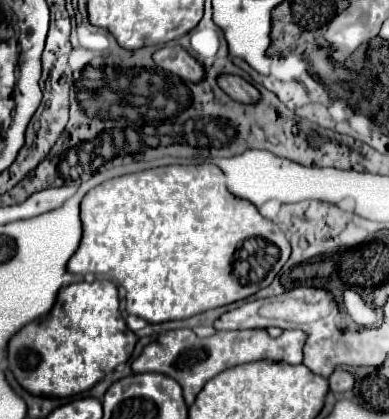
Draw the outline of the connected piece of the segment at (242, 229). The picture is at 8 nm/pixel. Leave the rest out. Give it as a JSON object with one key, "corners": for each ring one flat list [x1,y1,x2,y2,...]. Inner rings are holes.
{"corners":[[215,164,161,166,161,168,151,168,151,170,143,170,143,172,135,172,135,174,125,174,125,176,101,182,99,186,89,190,89,194,83,196,83,200,81,200,81,224,83,224,83,238,81,238,81,244,79,244,77,252,69,258,67,270,73,272,73,274,81,274,81,276,85,276,85,274,107,276,113,282,121,284,127,290,127,306,125,306,127,314,139,316,139,318,143,318,147,322,167,322,167,320,191,318,191,316,201,314,205,310,243,300,243,298,255,294,257,290,269,286,273,282,273,278,279,274,279,270,283,268,283,264,287,262,287,258,289,258,289,242,287,242,287,238,283,238,283,232,279,230,279,226,273,224,271,220,263,218,251,202,235,198,225,188,225,174],[249,238,257,240,257,246,251,246,251,242,247,242]]}

